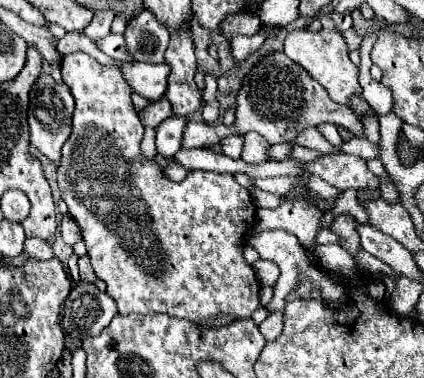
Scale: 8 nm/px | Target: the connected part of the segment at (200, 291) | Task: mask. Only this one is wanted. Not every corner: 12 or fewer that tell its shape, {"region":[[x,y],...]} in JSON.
{"region":[[61,60],[57,186],[119,314],[251,318],[255,204],[141,152],[117,66]]}

